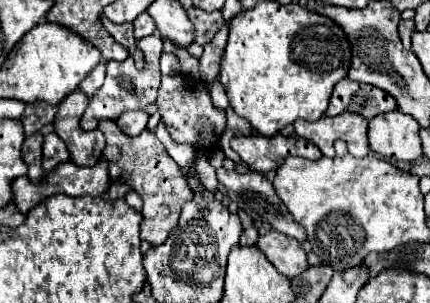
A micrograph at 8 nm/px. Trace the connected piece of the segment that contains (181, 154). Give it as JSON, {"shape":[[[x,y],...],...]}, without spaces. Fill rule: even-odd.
{"shape":[[[163,123],[157,125],[155,135],[157,135],[157,139],[165,145],[167,153],[177,161],[177,165],[179,165],[181,169],[185,169],[185,167],[189,167],[189,165],[193,163],[193,147],[191,147],[191,145],[179,145],[179,143],[175,143],[175,141],[169,137],[169,133],[167,133],[167,129],[165,129]]]}

